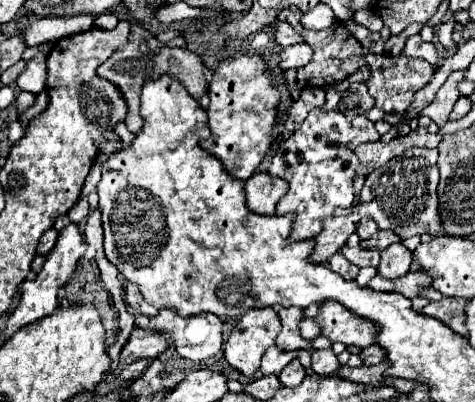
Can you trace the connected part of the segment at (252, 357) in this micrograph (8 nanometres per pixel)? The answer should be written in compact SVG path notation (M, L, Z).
M274 307L248 309L232 329L224 357L230 365L250 377L260 367L260 359L280 333L280 319Z

